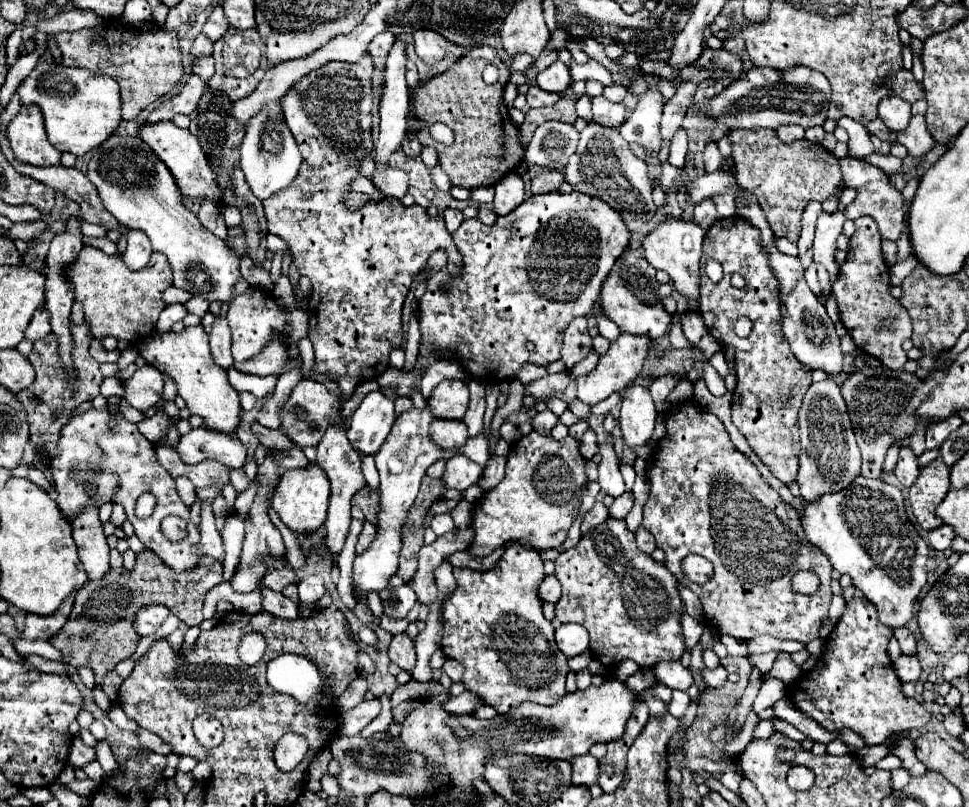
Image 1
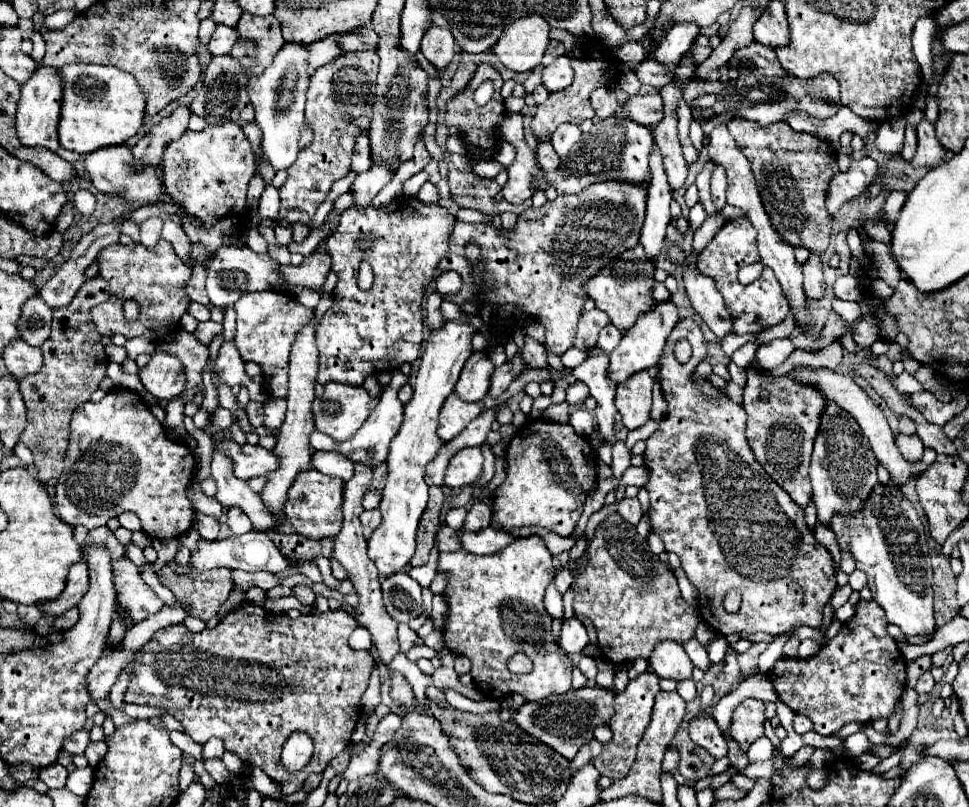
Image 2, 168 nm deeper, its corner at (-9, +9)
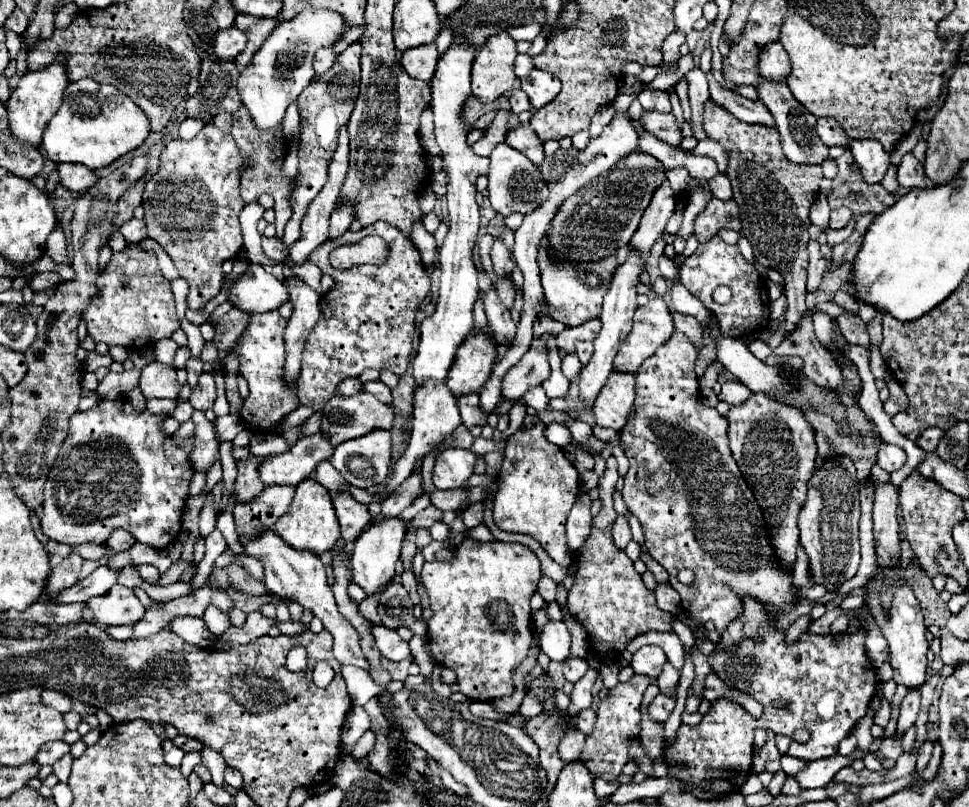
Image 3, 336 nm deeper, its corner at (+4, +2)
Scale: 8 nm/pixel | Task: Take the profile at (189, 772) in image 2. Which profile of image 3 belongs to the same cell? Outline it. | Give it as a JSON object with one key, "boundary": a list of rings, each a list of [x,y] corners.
{"boundary":[[[167,738],[163,740],[163,752],[165,752],[165,762],[173,768],[179,768],[181,766],[181,758],[183,758],[183,750],[179,750],[177,746],[173,746],[173,742]]]}

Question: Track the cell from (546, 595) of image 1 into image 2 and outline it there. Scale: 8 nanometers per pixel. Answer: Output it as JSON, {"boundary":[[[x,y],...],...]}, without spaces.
{"boundary":[[[562,569],[562,571],[556,573],[556,577],[554,577],[554,585],[556,585],[556,589],[558,589],[560,593],[566,593],[566,591],[570,589],[572,581],[574,581],[574,577],[572,577],[572,573],[570,573],[568,569]]]}

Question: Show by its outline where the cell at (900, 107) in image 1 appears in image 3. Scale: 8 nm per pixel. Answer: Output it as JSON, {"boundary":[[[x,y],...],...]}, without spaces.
{"boundary":[[[853,140],[849,146],[867,182],[881,182],[889,166],[889,152],[877,140]]]}

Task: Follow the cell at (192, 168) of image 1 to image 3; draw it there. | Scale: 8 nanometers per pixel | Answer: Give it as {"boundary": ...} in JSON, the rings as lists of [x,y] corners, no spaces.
{"boundary":[[[205,124],[193,140],[179,140],[179,138],[171,140],[163,148],[157,178],[151,178],[145,184],[143,208],[145,208],[145,224],[149,230],[149,238],[157,240],[163,246],[163,250],[175,262],[179,276],[189,282],[191,290],[187,304],[191,310],[201,310],[205,302],[209,302],[219,294],[223,282],[221,262],[227,258],[235,258],[243,246],[243,236],[239,226],[239,212],[245,206],[239,194],[239,178],[243,164],[245,160],[239,156],[233,136],[221,132],[215,124]]]}

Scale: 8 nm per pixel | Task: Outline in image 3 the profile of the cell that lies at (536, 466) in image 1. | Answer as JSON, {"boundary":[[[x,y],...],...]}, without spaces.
{"boundary":[[[539,422],[531,430],[515,432],[505,448],[505,458],[497,476],[497,496],[493,506],[493,522],[505,532],[533,536],[543,550],[563,568],[573,560],[573,552],[565,540],[565,520],[579,494],[579,472],[567,460],[563,448],[545,438],[545,424]]]}

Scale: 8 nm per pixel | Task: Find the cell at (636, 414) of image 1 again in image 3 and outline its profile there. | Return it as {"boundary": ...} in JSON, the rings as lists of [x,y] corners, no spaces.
{"boundary":[[[611,372],[609,380],[601,388],[593,404],[593,416],[599,426],[621,432],[621,428],[629,420],[633,404],[635,404],[635,374]]]}

